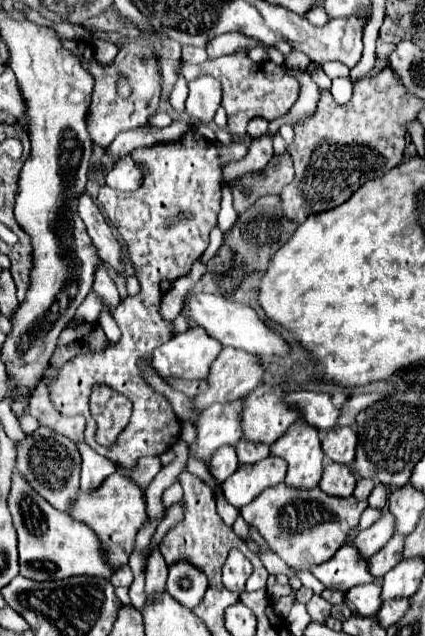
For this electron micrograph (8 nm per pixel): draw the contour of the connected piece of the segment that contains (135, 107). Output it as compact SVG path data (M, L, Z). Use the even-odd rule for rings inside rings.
M63 41L65 47L69 51L73 51L81 65L93 75L95 79L95 87L93 87L93 95L91 95L91 109L89 109L89 117L87 117L87 127L89 127L89 135L93 139L95 145L107 147L111 145L111 141L115 139L117 133L127 131L127 129L135 129L141 127L149 121L151 115L155 115L157 107L159 107L159 93L161 93L161 73L159 73L159 63L155 53L139 43L127 43L125 47L121 47L117 59L113 65L103 67L95 61L93 57L93 47L85 41ZM123 73L127 75L131 87L133 87L133 95L129 99L121 99L115 93L115 81L117 75Z

